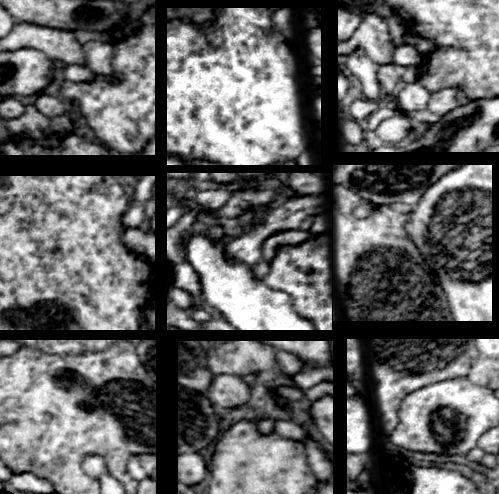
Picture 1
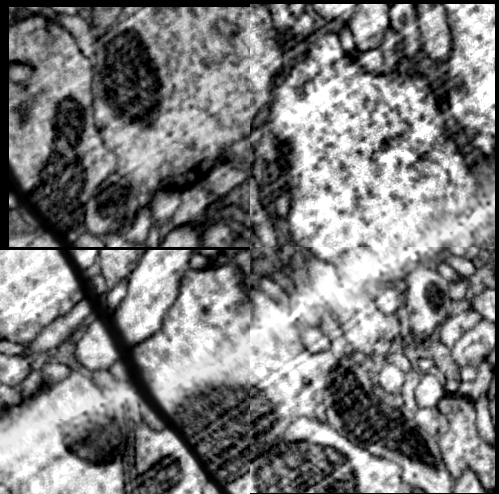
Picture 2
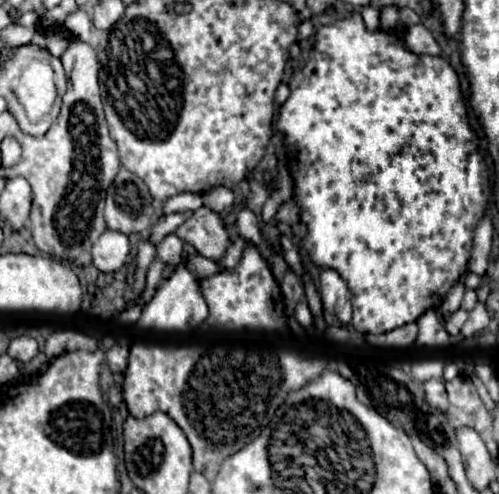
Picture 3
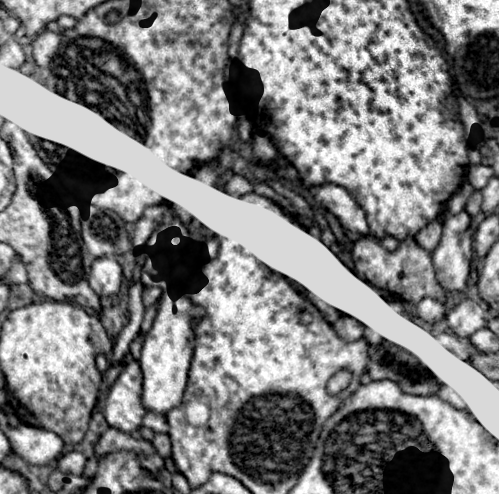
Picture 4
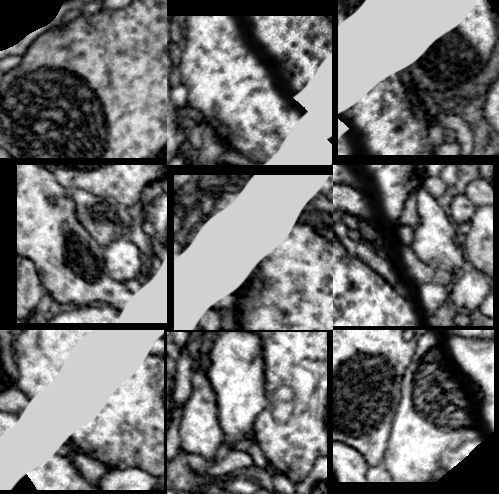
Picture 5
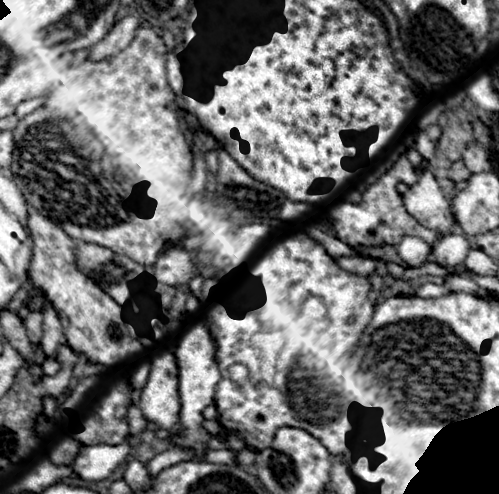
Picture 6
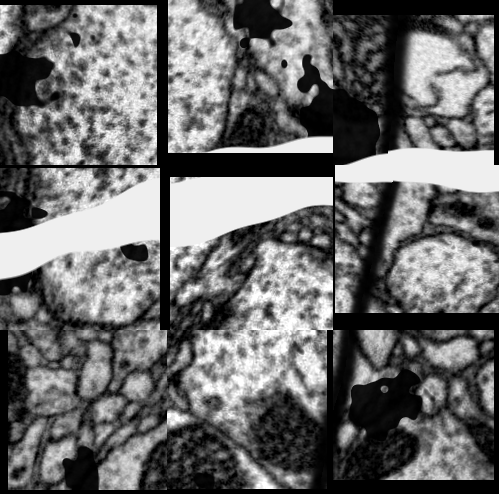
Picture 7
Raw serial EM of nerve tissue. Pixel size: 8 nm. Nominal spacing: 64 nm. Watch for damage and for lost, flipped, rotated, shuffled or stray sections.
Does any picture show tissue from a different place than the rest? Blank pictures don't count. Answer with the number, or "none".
none

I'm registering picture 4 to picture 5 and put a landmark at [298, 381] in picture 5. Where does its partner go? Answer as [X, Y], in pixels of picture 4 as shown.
[214, 389]

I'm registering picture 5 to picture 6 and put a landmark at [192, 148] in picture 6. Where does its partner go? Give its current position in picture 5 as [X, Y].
[173, 122]

